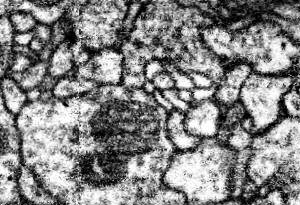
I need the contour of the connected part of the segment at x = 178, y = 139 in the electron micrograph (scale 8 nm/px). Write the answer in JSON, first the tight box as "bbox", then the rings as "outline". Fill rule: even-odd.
{"bbox":[168,110,200,150],"outline":[[[178,110],[170,112],[170,118],[168,118],[168,136],[170,136],[172,144],[174,144],[178,150],[196,148],[196,144],[200,144],[200,138],[188,134],[188,132],[184,130],[182,122],[184,122],[184,116],[182,116]]]}

